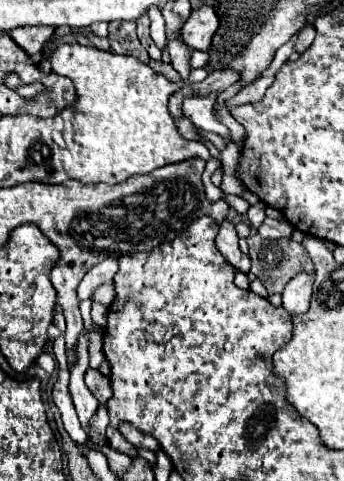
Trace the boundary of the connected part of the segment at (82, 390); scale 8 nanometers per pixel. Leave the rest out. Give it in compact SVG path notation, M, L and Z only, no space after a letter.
M82 330L80 338L76 342L76 362L70 366L70 394L74 400L74 406L78 410L78 418L82 422L82 428L88 432L88 424L92 414L96 412L98 400L94 398L94 394L88 390L86 382L84 382L84 374L90 368L90 354L88 354L88 332Z

